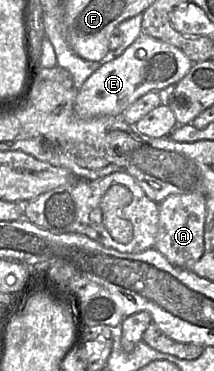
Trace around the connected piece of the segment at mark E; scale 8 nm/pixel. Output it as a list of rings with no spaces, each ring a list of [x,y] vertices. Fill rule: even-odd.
[[[141,34],[119,57],[104,63],[77,91],[75,114],[84,120],[98,116],[121,116],[124,110],[149,92],[159,92],[179,83],[193,66],[191,59],[178,47]]]

